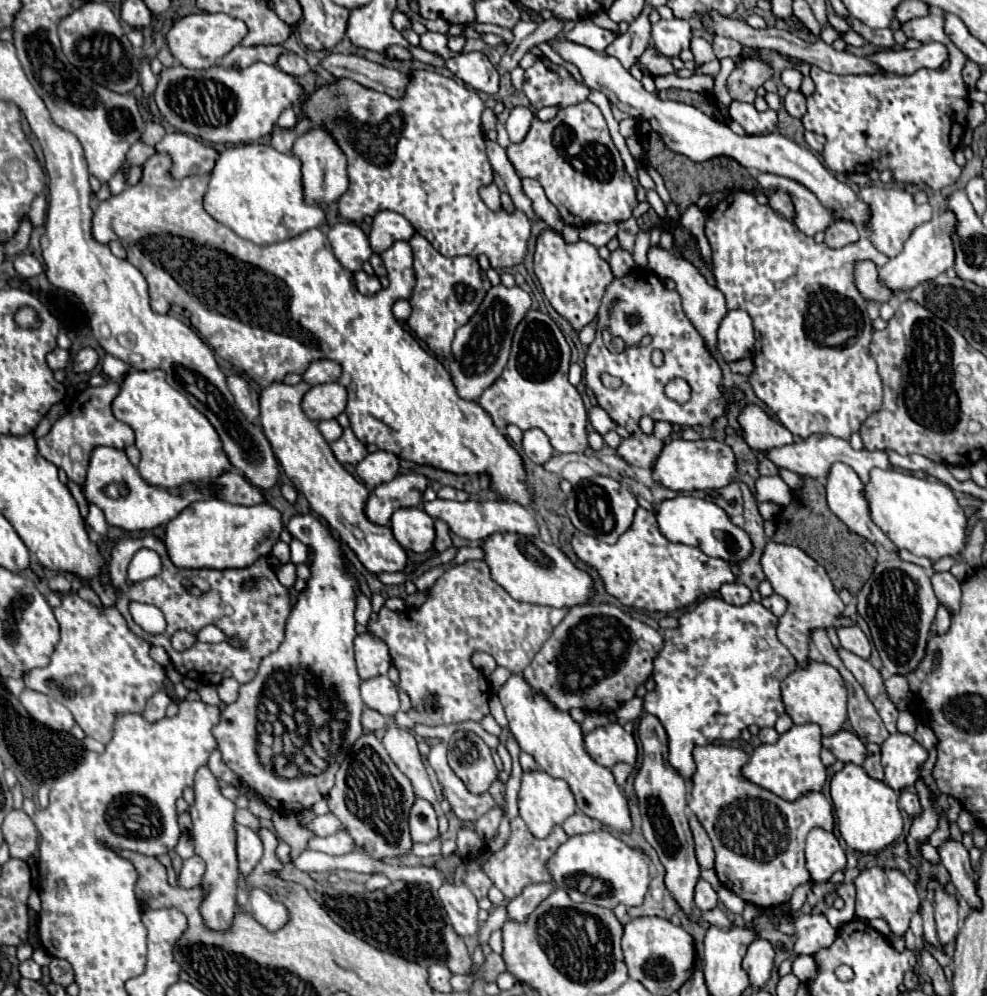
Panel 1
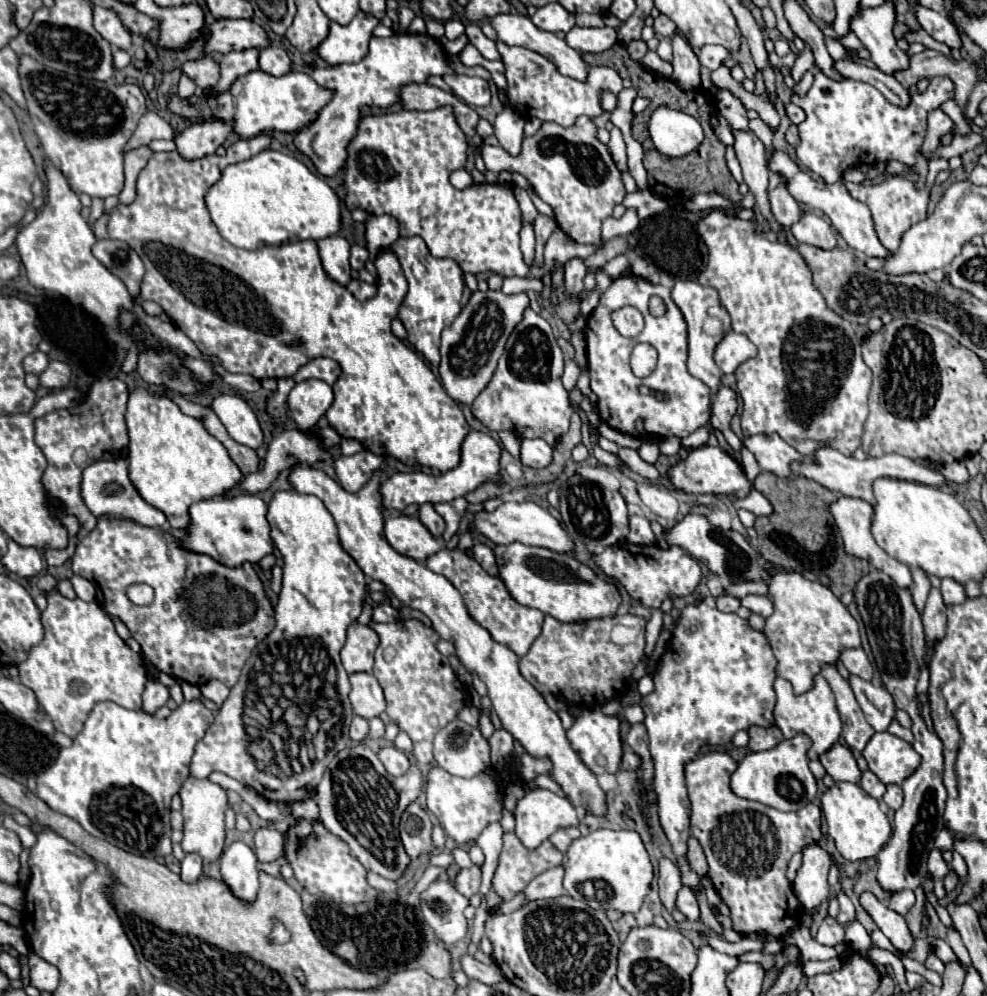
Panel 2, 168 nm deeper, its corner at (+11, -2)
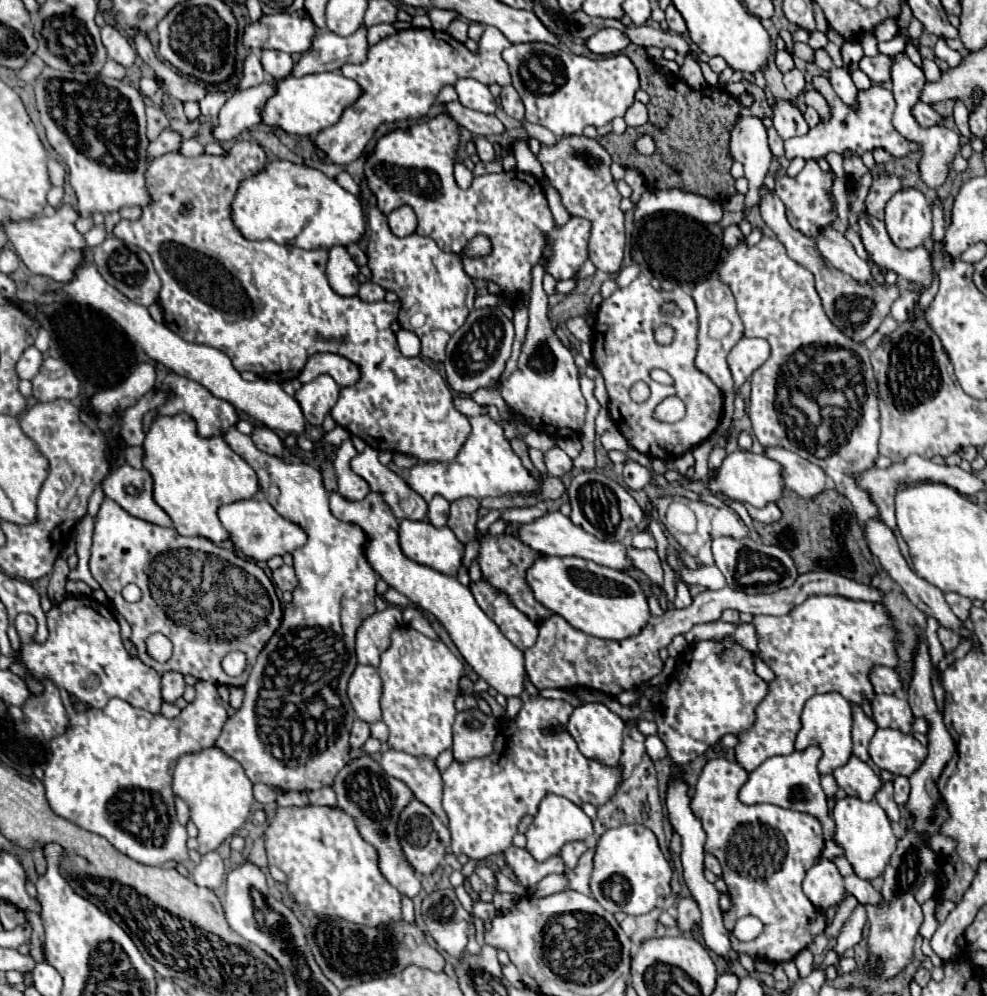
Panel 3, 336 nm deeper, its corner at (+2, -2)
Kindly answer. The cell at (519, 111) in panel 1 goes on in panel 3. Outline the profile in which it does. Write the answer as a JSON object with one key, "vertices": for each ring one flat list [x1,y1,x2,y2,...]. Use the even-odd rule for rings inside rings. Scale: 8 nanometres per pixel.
{"vertices":[[518,140,514,144,514,156,516,156,516,162,518,162,518,168,522,172,530,172,534,174,536,178,542,178,542,166,540,162,534,158,534,154,530,152,528,144,524,140]]}

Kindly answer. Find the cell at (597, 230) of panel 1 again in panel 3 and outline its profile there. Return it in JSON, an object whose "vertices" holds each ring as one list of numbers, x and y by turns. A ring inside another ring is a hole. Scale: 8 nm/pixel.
{"vertices":[[648,190,642,194,642,200,636,204,634,218,640,220,648,214,672,210,700,220,702,224,720,224,722,206,714,200,708,200,698,194,682,190]]}

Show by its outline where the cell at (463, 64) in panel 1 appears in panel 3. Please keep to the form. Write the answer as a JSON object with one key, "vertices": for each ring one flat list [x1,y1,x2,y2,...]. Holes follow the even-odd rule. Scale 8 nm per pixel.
{"vertices":[[462,78,456,82,456,94,458,94,458,102,470,110,478,110,484,114,494,114,496,110,496,100,490,94,490,90,480,84,474,78]]}

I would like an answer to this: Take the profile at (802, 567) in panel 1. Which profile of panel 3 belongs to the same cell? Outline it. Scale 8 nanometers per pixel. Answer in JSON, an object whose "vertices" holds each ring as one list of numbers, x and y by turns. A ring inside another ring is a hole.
{"vertices":[[812,596,804,604,794,606,786,616,754,616,752,624,758,638,758,656,774,672,774,680,768,682,768,692,756,708,754,724,738,734,738,744,734,746,736,762,746,770,754,772,770,756,788,756,794,752,794,740,802,728,800,714,808,698,814,694,838,692,850,704,862,706,864,700,872,702,874,688,870,684,870,672,874,666,898,668,898,638,890,612,882,604,856,602,842,596]]}

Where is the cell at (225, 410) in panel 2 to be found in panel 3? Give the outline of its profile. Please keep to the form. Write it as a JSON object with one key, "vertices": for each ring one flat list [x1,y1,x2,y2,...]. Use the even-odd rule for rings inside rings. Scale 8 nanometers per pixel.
{"vertices":[[264,426,254,428,254,432,252,432,252,440,254,440,256,448,262,450,262,452,266,452,266,454,282,456,282,452,284,452,284,444,282,444,282,440,280,440,272,430,268,430,268,428,264,428]]}

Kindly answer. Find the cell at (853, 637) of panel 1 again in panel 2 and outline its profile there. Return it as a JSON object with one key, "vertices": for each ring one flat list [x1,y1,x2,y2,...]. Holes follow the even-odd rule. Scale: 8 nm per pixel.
{"vertices":[[845,648,845,652,841,652,839,658,841,658,841,662,845,664,845,668,851,674,855,674,855,676,859,676,863,680,871,680,873,668,871,668,863,648]]}

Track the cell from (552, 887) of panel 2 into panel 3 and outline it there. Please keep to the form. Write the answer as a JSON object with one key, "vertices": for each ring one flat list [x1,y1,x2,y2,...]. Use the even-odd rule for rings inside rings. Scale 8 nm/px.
{"vertices":[[592,846,592,848,588,848,584,854,582,854,582,858,580,858,580,862,578,862,578,866,574,868,574,870,570,870,570,872,566,872,568,874,568,880,570,880,570,888,572,890,576,890,576,892,582,892,582,894,590,894,590,888,588,888,588,882,590,882,590,874,592,874,592,860,594,860,594,852,596,852,596,848]]}

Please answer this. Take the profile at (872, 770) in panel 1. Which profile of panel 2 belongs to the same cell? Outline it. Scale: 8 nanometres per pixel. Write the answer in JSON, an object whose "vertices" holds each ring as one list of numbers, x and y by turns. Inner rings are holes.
{"vertices":[[865,770,865,772,861,774,859,786,861,786,867,794,871,794,873,798,877,798,877,800,881,800,881,796,885,794,885,784,881,784,879,778,877,778,871,770]]}

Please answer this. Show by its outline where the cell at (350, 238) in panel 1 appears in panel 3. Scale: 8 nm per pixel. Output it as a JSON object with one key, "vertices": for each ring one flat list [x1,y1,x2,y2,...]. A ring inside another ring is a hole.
{"vertices":[[334,246,326,264,326,275,330,288,338,296,356,296,358,292,358,266,344,246]]}

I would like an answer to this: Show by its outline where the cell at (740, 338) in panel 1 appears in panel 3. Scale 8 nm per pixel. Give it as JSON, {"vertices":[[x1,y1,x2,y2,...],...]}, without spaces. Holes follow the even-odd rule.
{"vertices":[[742,338,728,356,728,366,734,380,734,394,738,394,740,386,758,370,770,356,770,344,762,338]]}

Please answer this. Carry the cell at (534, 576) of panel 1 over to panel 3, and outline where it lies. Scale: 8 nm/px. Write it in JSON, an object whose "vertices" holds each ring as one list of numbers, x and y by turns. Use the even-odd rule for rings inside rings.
{"vertices":[[542,556,528,568,528,584,538,602,560,614,570,626,604,640,624,640,642,632,650,620,648,600,640,584,626,572,582,558]]}

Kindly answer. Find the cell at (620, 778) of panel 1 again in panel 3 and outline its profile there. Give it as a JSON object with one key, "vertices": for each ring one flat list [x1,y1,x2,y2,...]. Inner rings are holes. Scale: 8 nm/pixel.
{"vertices":[[648,736,646,738,646,750,648,750,648,754,650,754,652,760,662,760,668,754,664,742,658,736]]}

